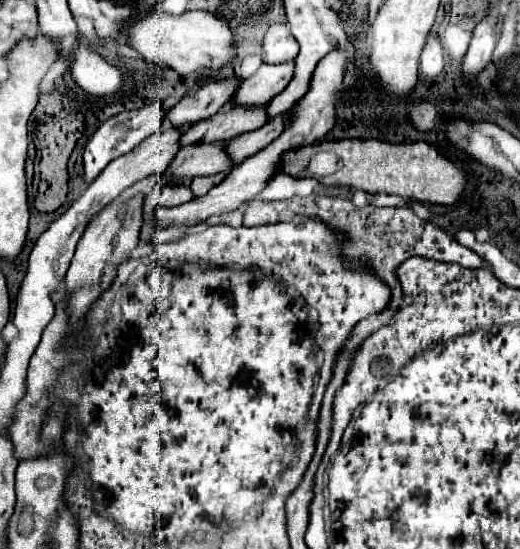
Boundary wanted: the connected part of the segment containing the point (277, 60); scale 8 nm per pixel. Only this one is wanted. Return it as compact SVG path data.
M271 24L263 40L263 50L267 64L283 64L295 60L299 54L299 44L291 36L289 24Z

